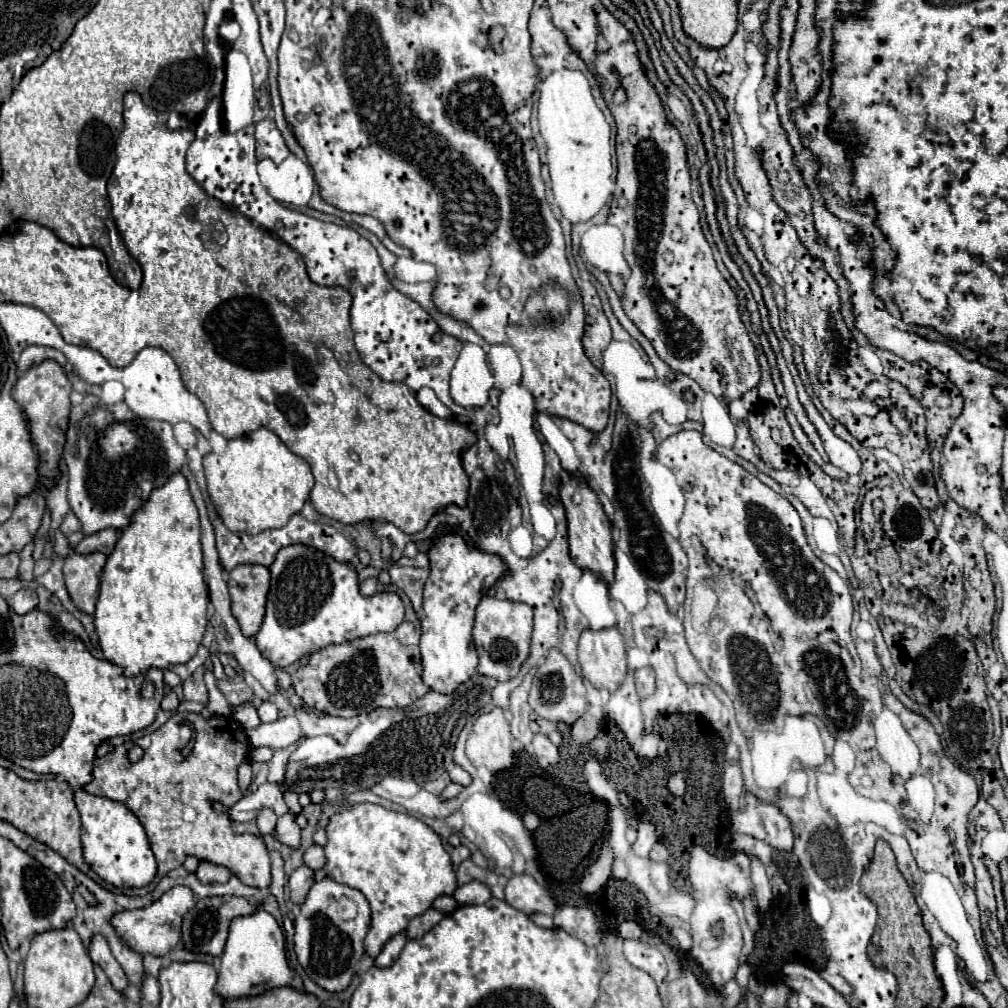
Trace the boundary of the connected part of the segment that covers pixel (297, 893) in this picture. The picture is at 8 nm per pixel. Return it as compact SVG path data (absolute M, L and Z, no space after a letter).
M300 866L290 874L290 898L294 904L302 904L308 890L314 884L314 870L308 866Z

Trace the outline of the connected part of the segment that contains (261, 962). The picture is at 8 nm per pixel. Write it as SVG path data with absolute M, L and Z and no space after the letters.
M256 910L250 916L234 918L230 924L230 936L222 954L222 964L218 970L218 984L216 994L222 998L242 998L242 996L256 996L270 988L290 986L296 990L302 988L302 978L290 970L286 962L284 950L284 934L272 914L264 910Z

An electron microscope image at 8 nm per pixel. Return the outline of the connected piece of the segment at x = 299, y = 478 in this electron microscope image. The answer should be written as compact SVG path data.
M258 428L242 438L228 440L224 454L204 456L208 494L228 530L260 534L260 530L282 528L298 514L314 486L310 466L292 454L286 444L270 430Z

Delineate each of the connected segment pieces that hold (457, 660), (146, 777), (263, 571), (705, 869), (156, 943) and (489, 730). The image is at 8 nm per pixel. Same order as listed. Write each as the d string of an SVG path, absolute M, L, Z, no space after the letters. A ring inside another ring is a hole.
M448 532L436 538L428 550L430 576L424 586L424 606L422 606L422 680L436 692L452 694L462 682L466 682L478 666L476 646L472 646L472 626L476 616L476 606L480 598L490 592L490 588L508 574L506 562L498 554L482 552L468 546L466 540Z
M176 712L166 724L162 724L156 732L140 738L140 748L144 750L142 760L130 762L128 750L132 742L124 742L116 746L102 758L94 760L92 768L92 782L86 784L86 792L94 796L108 796L110 800L122 802L128 810L136 814L140 824L144 826L152 852L158 862L156 878L150 890L160 882L168 870L182 866L188 854L196 856L198 860L208 860L210 864L228 868L236 878L240 878L246 886L254 888L268 888L270 884L270 856L266 844L260 836L250 834L234 834L230 830L228 814L216 812L214 802L222 802L224 808L234 806L244 794L238 788L238 768L244 762L250 762L250 742L244 728L230 716L210 716L202 718L200 714L192 712Z
M244 564L234 568L228 576L232 614L240 622L244 636L254 636L264 618L264 604L270 588L270 572L266 566Z
M694 846L688 870L691 889L694 890L694 896L698 900L698 906L694 908L690 920L690 936L692 936L690 954L708 972L710 980L720 986L724 986L734 978L740 966L740 952L744 946L740 922L734 908L728 906L728 898L730 894L744 896L753 892L753 883L748 872L750 870L748 855L744 852L735 852L729 857L712 856L702 846Z
M174 886L172 890L164 892L156 902L152 902L146 908L140 910L130 910L130 912L122 912L112 920L112 926L116 928L116 932L124 938L124 942L132 948L136 948L140 954L156 954L156 956L164 956L168 954L182 938L180 934L180 924L184 914L196 906L196 896L192 894L192 890L188 890L186 886Z
M500 708L480 714L468 734L466 754L472 766L486 766L490 772L500 772L512 766L512 734L510 724Z

